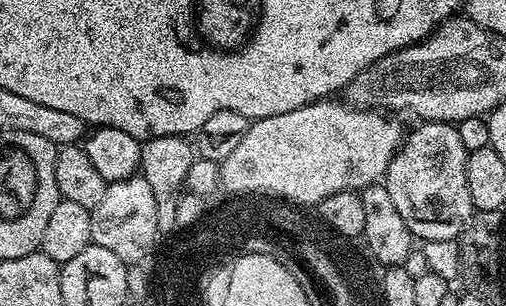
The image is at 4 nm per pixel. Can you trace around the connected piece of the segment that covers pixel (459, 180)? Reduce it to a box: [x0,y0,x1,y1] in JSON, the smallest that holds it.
[385,122,475,241]

